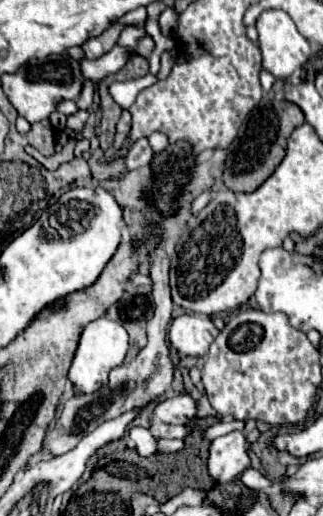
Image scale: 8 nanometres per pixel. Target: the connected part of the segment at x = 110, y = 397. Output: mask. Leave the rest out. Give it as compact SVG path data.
M155 246L151 254L151 278L153 278L153 298L155 298L155 316L147 322L147 346L137 354L137 358L131 364L117 366L109 374L109 384L99 388L91 394L75 394L71 400L65 402L63 414L57 420L55 428L47 432L45 448L59 456L69 450L73 450L83 434L89 434L97 426L101 426L107 420L113 420L121 416L123 412L129 412L133 408L146 406L157 396L165 394L167 388L173 384L173 362L171 362L171 350L167 342L167 328L171 324L171 312L173 312L173 300L171 300L171 288L169 288L169 262L165 260L165 246Z

